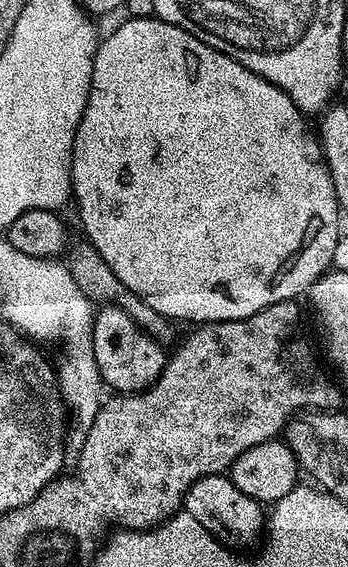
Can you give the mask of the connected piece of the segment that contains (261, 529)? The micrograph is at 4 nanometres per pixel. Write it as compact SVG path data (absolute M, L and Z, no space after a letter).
M227 474L206 476L193 482L183 499L182 511L197 518L197 522L201 522L201 526L209 530L209 534L213 534L216 540L222 540L224 544L239 550L246 549L243 548L246 544L253 543L258 536L260 539L265 532L264 505L249 498L249 494L241 494L241 490L237 490Z

